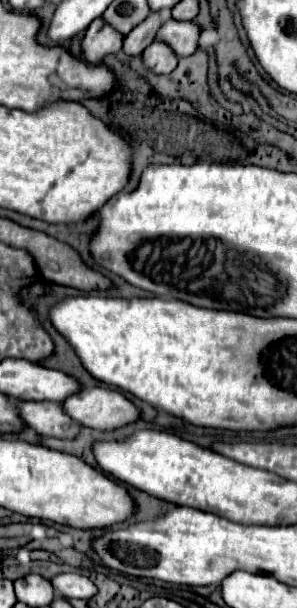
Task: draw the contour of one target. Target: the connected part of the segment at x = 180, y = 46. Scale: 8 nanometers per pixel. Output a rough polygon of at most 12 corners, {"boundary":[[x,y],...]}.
{"boundary":[[168,19],[156,41],[176,57],[198,49],[200,27],[192,21]]}

